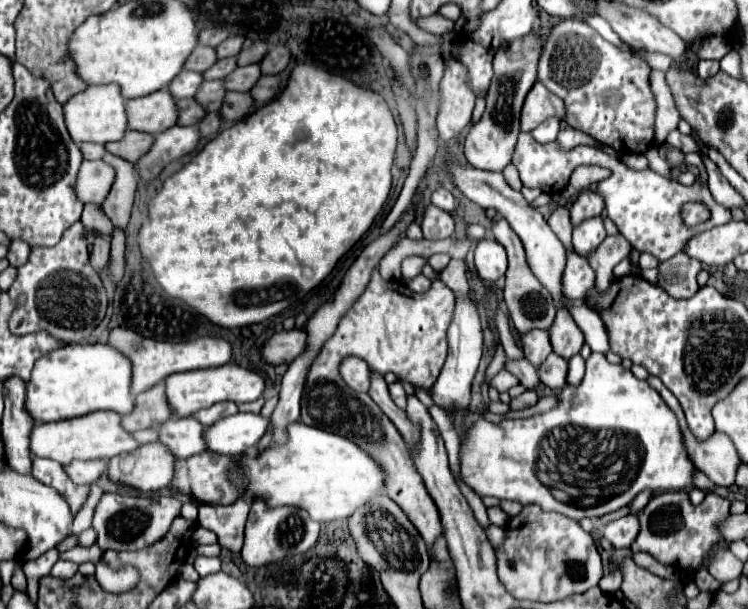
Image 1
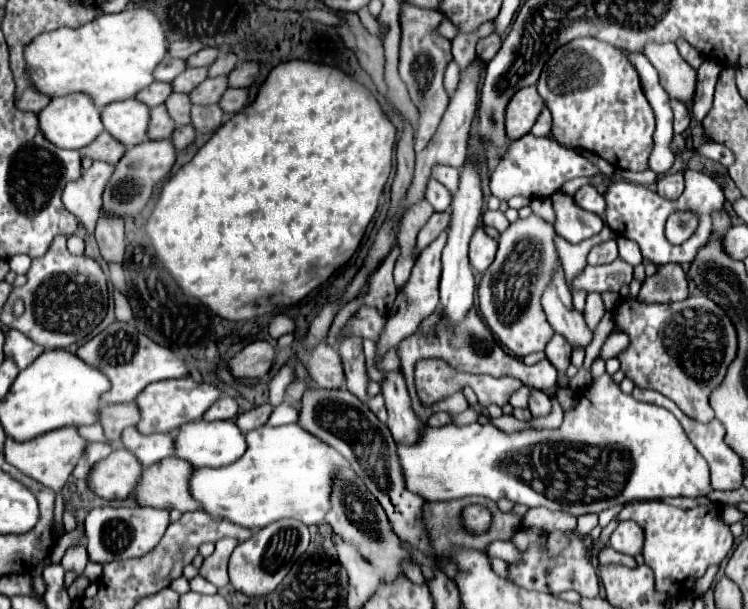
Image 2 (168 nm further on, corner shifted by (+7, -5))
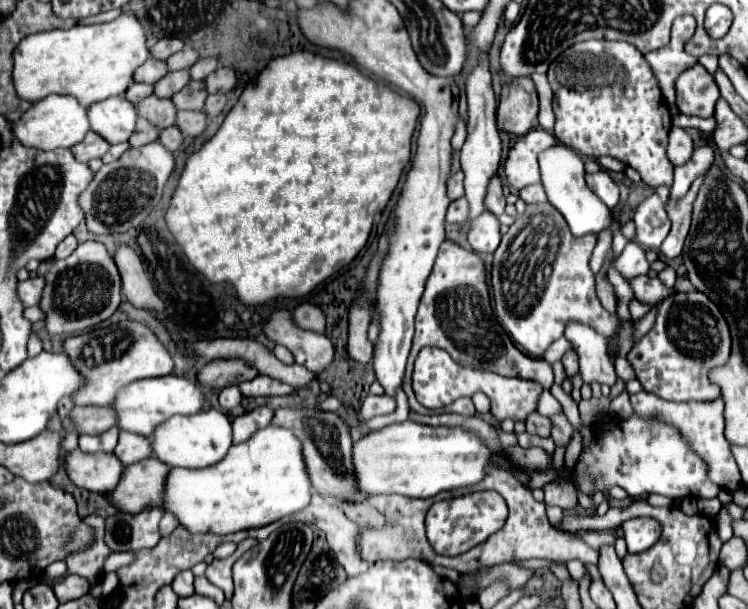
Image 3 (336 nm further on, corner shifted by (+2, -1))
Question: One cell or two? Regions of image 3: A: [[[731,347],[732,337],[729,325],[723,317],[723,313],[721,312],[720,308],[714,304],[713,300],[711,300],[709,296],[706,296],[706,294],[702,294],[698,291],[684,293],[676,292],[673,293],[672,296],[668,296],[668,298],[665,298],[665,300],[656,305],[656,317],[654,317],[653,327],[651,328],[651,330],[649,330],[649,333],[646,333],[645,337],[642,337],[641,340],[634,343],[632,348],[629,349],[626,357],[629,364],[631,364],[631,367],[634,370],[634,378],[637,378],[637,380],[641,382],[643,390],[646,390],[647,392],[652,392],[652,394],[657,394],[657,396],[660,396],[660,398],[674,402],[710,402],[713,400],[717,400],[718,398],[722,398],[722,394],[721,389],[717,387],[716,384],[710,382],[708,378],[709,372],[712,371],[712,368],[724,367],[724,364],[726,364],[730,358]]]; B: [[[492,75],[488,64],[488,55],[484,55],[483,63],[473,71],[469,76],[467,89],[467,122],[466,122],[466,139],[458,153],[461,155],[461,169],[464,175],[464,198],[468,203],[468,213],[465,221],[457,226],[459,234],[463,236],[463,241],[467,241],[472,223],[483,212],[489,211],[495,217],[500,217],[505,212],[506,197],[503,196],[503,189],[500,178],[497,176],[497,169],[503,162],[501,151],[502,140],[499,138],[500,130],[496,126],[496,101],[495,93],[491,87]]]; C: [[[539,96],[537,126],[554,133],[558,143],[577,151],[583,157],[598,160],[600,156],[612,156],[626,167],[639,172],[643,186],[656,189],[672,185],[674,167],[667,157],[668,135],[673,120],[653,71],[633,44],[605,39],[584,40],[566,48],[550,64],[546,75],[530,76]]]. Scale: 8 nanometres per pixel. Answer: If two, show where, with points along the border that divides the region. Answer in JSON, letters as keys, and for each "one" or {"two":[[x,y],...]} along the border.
{"A":"one","B":{"two":[[496,175],[489,181],[487,187],[487,194],[483,202],[486,210]]},"C":{"two":[[547,75],[547,81],[552,91],[551,102],[554,113],[554,132]]}}

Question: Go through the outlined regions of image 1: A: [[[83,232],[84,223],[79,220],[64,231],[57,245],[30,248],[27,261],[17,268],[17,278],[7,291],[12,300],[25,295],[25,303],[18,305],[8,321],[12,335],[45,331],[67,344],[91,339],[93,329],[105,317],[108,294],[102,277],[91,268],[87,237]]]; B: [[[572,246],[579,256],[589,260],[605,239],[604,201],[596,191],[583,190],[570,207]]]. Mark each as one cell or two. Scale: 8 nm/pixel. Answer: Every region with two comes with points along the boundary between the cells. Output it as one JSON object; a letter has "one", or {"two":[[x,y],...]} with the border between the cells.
{"A":"one","B":{"two":[[601,216],[597,215],[587,218],[573,228]]}}

